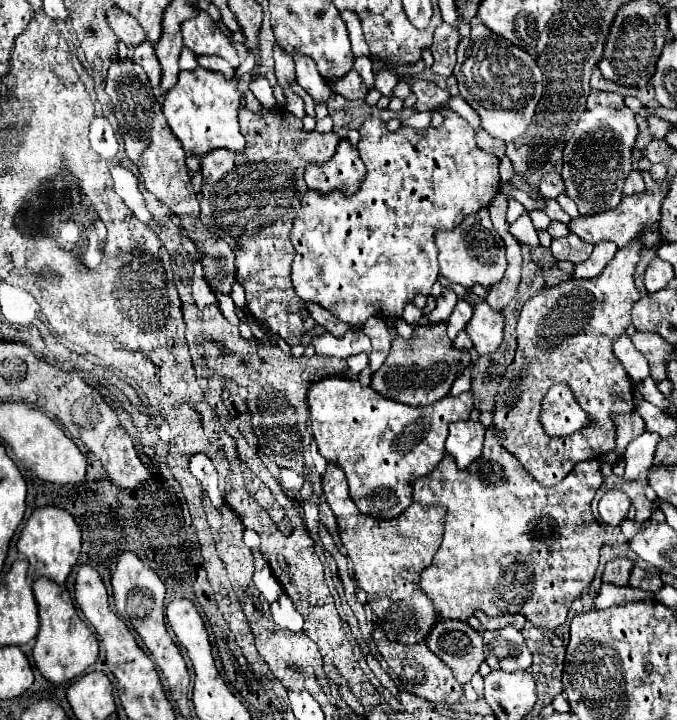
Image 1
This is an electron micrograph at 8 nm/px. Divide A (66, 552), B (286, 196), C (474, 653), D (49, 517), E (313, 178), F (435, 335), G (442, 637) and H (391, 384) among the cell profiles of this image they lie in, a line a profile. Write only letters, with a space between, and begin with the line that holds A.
A D
B
C G
E
F H

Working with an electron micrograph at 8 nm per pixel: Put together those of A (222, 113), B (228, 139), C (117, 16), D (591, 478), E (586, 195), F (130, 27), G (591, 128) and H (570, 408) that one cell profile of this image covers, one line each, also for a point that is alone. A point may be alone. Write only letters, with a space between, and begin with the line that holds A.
A B
C F
D
E G
H

